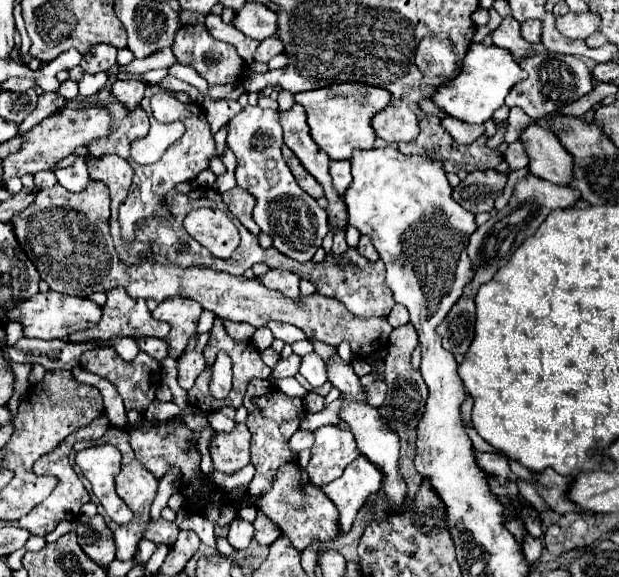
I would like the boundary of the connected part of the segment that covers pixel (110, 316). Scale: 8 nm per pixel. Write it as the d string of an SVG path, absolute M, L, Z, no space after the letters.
M110 289L106 291L106 303L102 305L102 319L94 329L84 329L84 331L76 331L68 337L70 343L86 343L92 339L114 339L114 337L166 337L166 333L170 331L170 327L162 321L154 321L146 301L144 299L132 299L124 289Z

